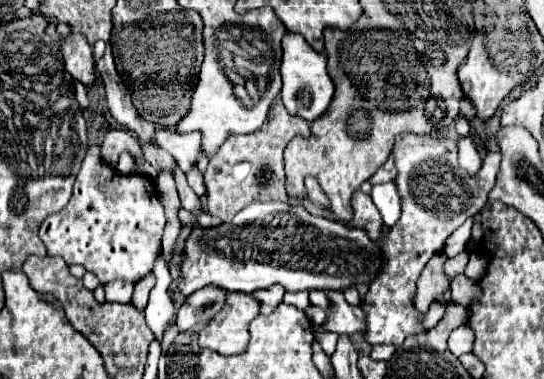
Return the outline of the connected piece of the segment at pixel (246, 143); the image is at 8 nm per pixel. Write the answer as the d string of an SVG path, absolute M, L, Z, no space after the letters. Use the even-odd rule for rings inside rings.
M275 102L271 106L271 114L267 116L267 122L259 130L247 136L227 138L227 142L219 148L219 154L209 160L209 166L203 172L205 188L207 188L205 192L207 212L221 218L221 222L229 222L243 206L247 206L253 200L287 202L289 196L285 192L283 150L289 140L307 134L309 134L309 122L299 116L287 114L285 106L281 102Z

